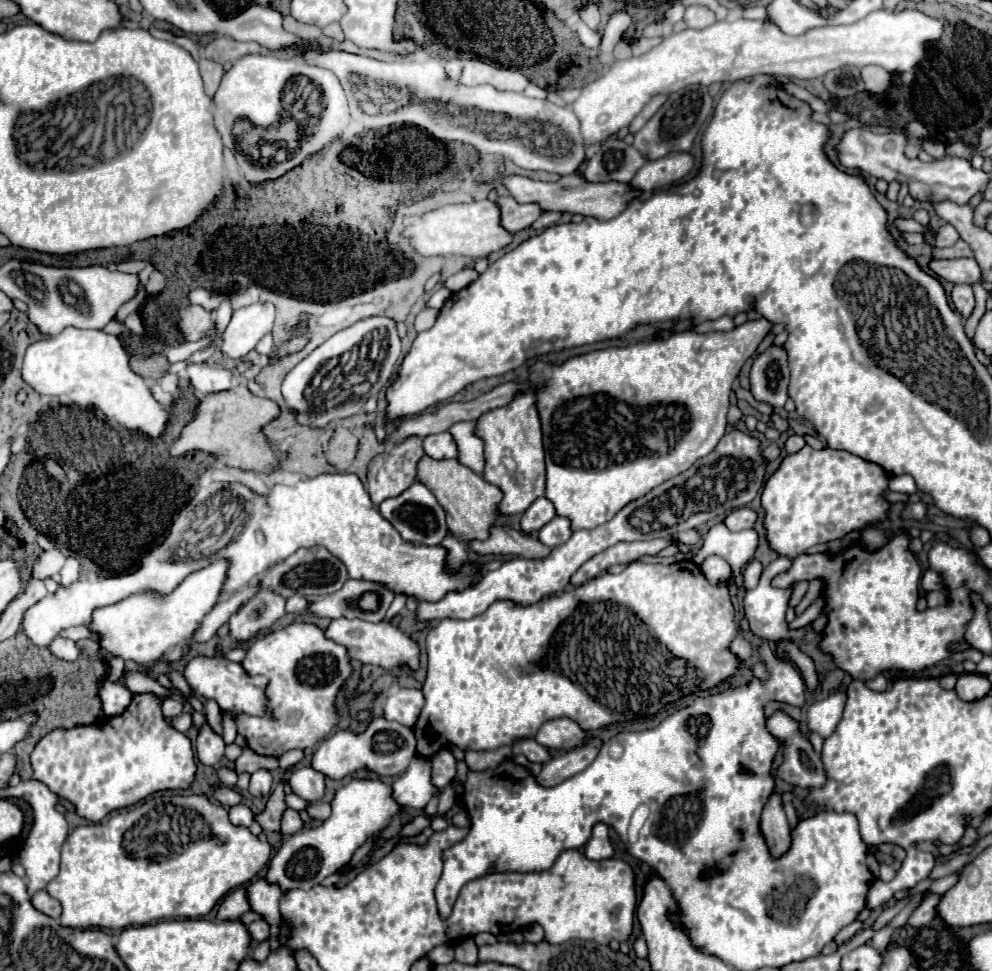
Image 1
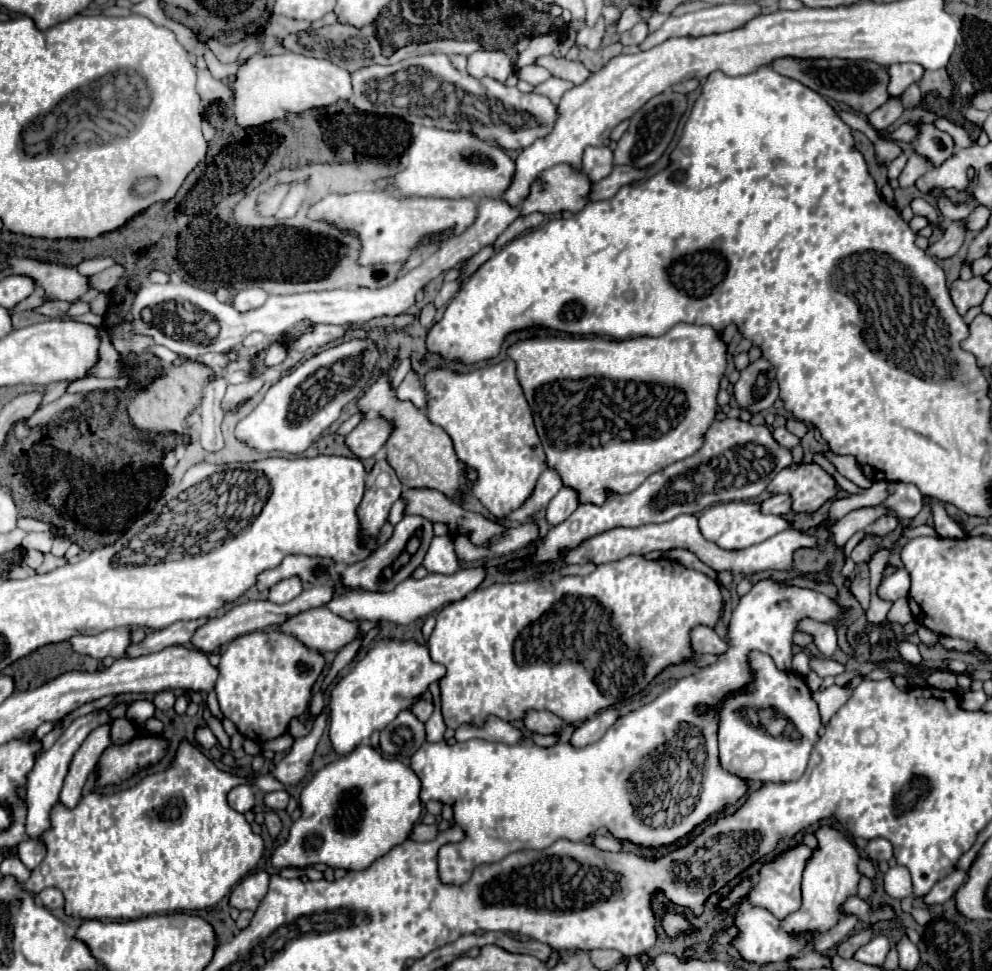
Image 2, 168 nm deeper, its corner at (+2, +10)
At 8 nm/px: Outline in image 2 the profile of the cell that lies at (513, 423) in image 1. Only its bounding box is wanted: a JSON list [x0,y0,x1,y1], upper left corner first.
[424,360,546,516]

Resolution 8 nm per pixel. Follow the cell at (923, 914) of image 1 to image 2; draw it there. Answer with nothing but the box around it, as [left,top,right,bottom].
[924,870,966,904]

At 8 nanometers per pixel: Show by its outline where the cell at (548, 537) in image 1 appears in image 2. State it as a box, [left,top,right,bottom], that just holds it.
[546,486,580,526]

